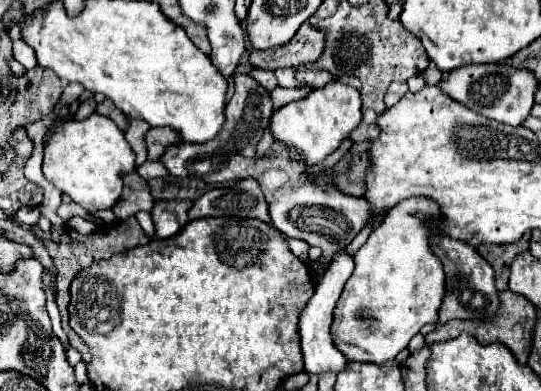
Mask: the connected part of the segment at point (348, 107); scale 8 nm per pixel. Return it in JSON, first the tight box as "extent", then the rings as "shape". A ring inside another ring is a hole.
{"extent":[271,80,361,164],"shape":[[[335,80],[323,88],[313,90],[305,100],[291,102],[279,108],[271,118],[271,132],[275,140],[283,142],[285,146],[301,150],[307,164],[317,164],[339,148],[339,144],[359,126],[359,120],[361,120],[359,90]]]}

